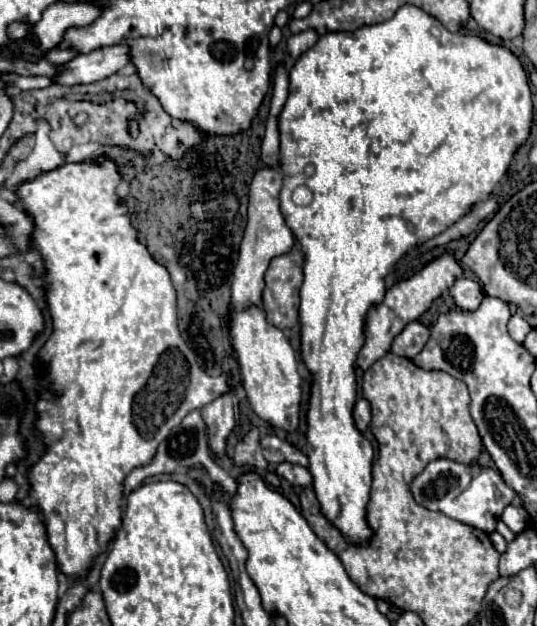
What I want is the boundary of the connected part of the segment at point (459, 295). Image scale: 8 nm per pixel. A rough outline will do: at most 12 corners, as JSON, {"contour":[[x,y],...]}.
{"contour":[[456,279],[450,295],[460,309],[476,309],[484,293],[474,279]]}

